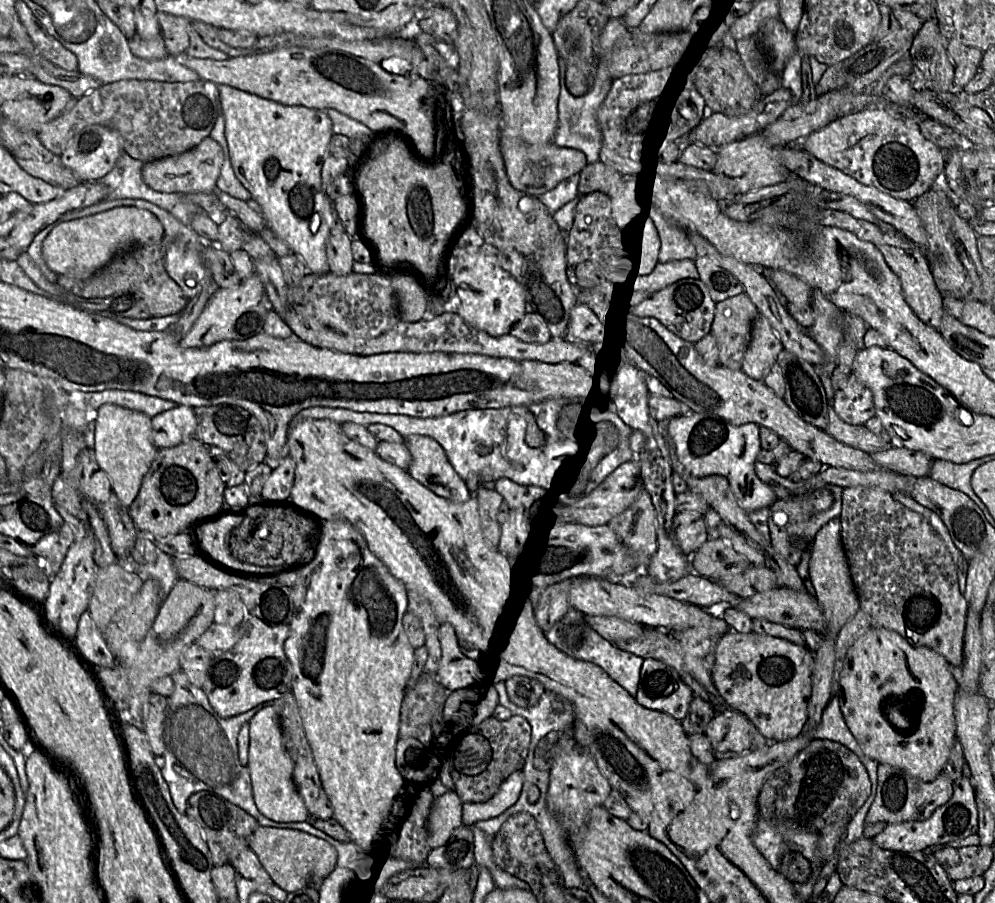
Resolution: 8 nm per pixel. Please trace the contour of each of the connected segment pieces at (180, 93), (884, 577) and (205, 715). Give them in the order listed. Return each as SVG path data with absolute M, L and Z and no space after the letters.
M121 80L78 98L71 110L45 124L37 135L47 150L61 156L83 128L105 126L119 134L123 150L131 158L147 163L188 151L209 136L216 123L219 101L218 85L208 80Z
M876 487L844 488L839 518L842 544L859 607L868 615L873 627L895 631L912 646L928 647L942 655L952 668L960 668L964 659L968 606L959 590L953 558L937 530L924 516Z
M180 669L171 675L174 692L168 697L167 712L164 723L164 758L165 767L162 776L168 784L173 803L180 814L186 815L189 797L200 791L208 791L221 796L237 805L254 817L260 826L278 829L291 829L305 832L329 843L336 851L336 867L359 874L371 885L380 885L390 871L396 869L378 868L360 851L359 847L349 842L339 842L320 830L313 828L307 821L278 823L266 818L258 810L254 801L252 781L248 766L240 763L238 756L238 735L241 727L261 709L273 705L274 700L263 702L254 708L229 718L222 718L211 706L202 688L194 686L187 675Z

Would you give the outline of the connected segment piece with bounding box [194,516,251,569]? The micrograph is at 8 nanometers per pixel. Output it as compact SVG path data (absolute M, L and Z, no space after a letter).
M226 516L217 522L196 526L194 534L199 544L217 560L237 568L251 569L250 565L235 559L226 545L228 533L242 521L242 517Z

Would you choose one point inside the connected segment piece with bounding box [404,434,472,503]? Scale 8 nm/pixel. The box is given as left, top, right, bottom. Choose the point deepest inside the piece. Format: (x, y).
(429, 466)

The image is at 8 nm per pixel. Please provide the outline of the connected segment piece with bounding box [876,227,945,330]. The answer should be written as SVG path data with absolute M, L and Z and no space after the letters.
M895 227L893 230L884 232L880 243L876 246L883 253L886 261L896 270L904 297L912 310L925 324L938 330L945 311L940 291L923 249Z

